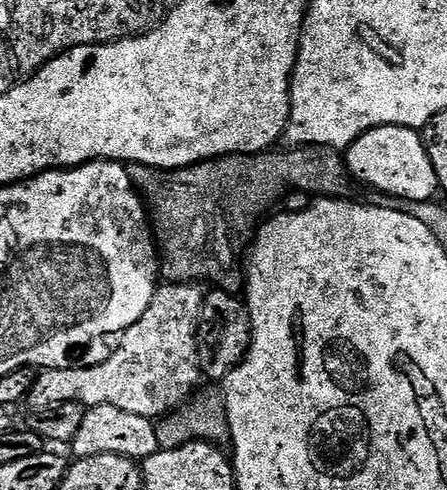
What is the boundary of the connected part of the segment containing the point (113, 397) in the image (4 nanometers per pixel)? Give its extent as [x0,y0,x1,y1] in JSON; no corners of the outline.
[30,282,207,420]

